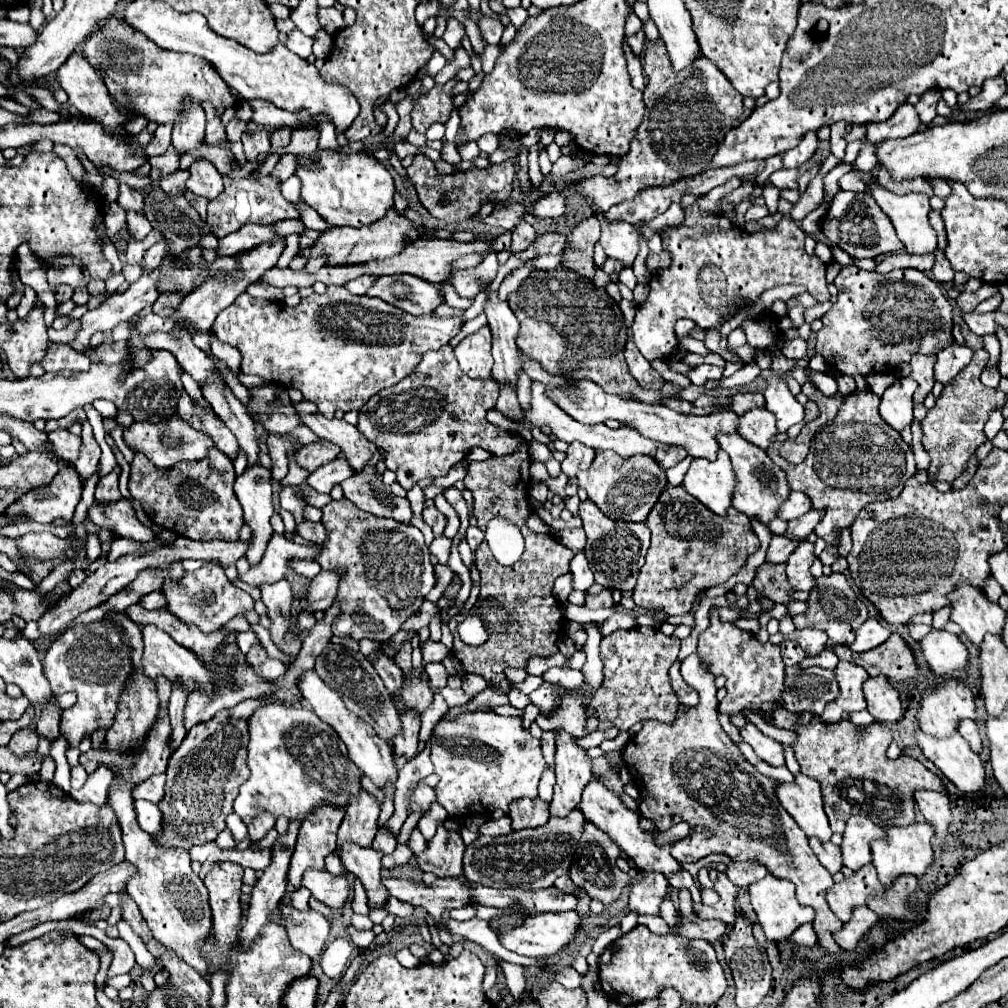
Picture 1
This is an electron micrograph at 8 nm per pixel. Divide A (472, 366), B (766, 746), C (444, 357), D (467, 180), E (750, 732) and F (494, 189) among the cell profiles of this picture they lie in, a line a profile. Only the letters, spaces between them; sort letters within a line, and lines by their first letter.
A
B E
C
D F

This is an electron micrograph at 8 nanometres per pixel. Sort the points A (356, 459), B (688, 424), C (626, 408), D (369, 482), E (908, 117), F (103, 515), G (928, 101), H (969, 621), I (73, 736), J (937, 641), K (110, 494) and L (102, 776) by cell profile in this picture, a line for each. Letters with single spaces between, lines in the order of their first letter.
A
B C
D
E
F
G
H
I
J
K
L

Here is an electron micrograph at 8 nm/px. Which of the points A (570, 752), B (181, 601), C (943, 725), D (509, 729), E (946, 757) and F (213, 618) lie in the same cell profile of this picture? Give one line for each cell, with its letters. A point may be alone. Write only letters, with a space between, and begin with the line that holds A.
A
B F
C
D
E

